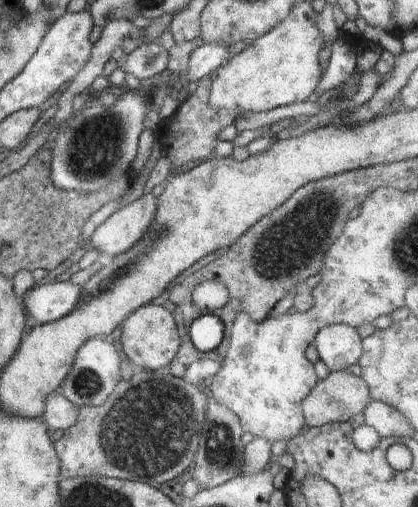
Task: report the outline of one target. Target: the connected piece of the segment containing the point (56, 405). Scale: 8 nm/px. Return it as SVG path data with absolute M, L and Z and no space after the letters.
M55 393L45 400L44 419L51 430L69 430L75 426L78 417L78 407L62 394Z

